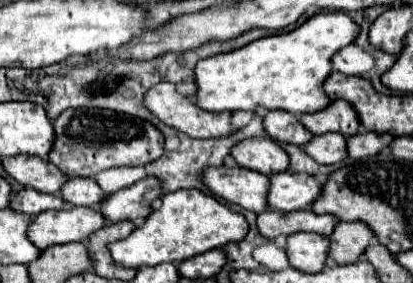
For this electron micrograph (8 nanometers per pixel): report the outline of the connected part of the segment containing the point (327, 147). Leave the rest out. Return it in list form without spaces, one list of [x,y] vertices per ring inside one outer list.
[[[325,133],[325,135],[313,137],[311,143],[307,143],[303,149],[317,163],[323,163],[323,165],[341,163],[347,157],[347,139],[339,133]]]

